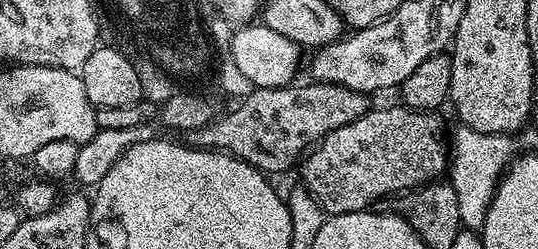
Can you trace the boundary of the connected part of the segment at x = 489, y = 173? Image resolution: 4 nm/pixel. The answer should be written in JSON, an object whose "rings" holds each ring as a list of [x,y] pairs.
{"rings":[[[460,124],[449,141],[449,183],[457,191],[462,228],[482,230],[489,203],[499,188],[499,178],[513,160],[516,138],[510,133],[482,133]]]}

